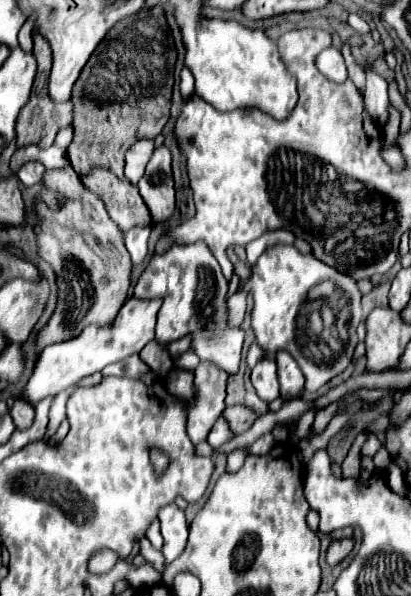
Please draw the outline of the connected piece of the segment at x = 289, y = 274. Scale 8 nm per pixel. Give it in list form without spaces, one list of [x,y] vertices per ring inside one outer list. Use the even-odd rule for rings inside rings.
[[[271,245],[265,249],[265,253],[259,257],[259,261],[253,265],[253,273],[249,277],[249,289],[253,293],[253,311],[251,311],[251,327],[257,339],[257,345],[265,349],[267,353],[275,353],[285,349],[287,353],[293,355],[293,359],[299,363],[303,375],[305,375],[305,389],[315,393],[319,387],[323,387],[329,379],[339,375],[349,363],[352,363],[353,352],[359,343],[357,328],[364,321],[361,299],[362,294],[359,291],[356,281],[345,273],[339,273],[335,267],[325,265],[317,257],[307,257],[299,253],[293,245]],[[319,281],[335,281],[343,293],[347,293],[348,305],[350,307],[351,318],[349,321],[348,334],[349,339],[343,353],[339,353],[339,361],[335,365],[315,365],[315,361],[307,361],[303,353],[299,353],[299,345],[295,345],[295,317],[299,315],[299,305],[307,299],[307,293],[311,285],[319,285]]]

